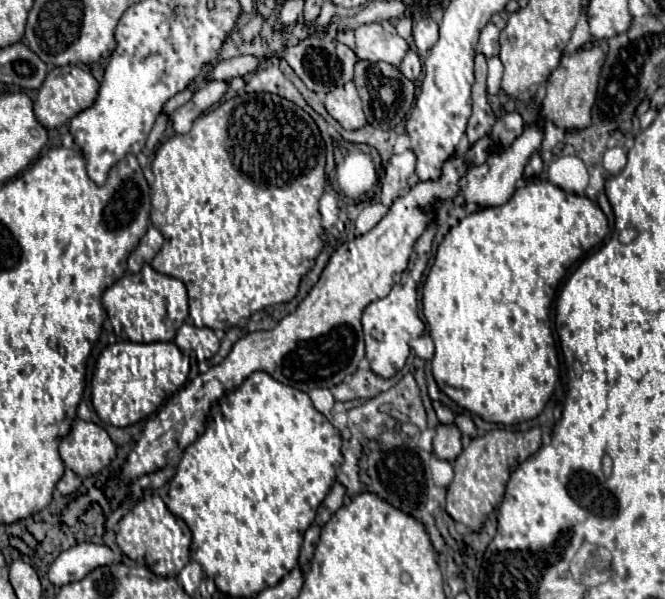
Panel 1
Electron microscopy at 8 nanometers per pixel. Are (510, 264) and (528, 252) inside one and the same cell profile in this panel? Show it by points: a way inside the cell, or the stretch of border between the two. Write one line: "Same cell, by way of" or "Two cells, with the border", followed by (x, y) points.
Same cell, by way of (512, 256)

